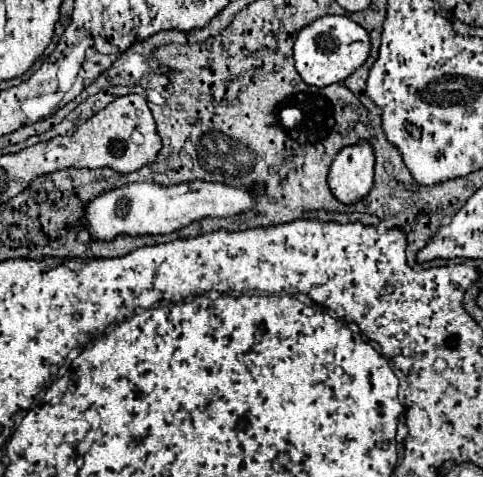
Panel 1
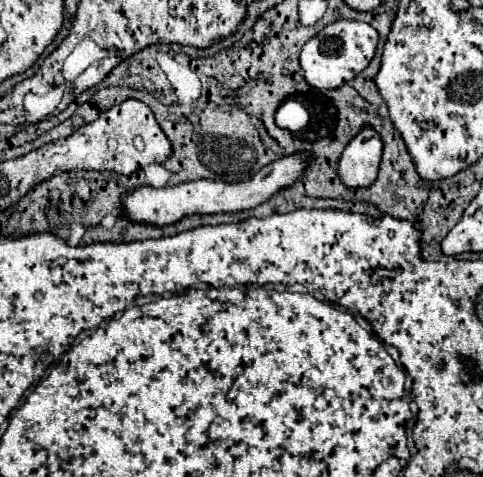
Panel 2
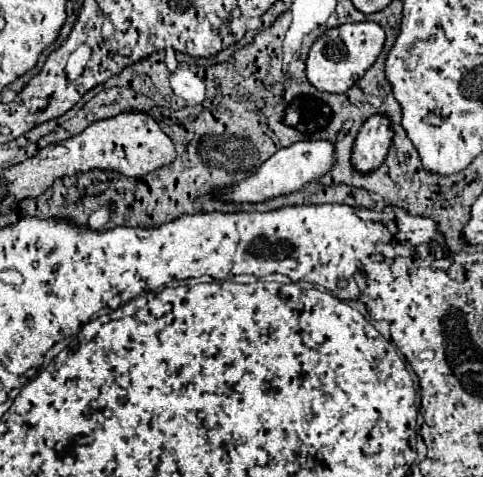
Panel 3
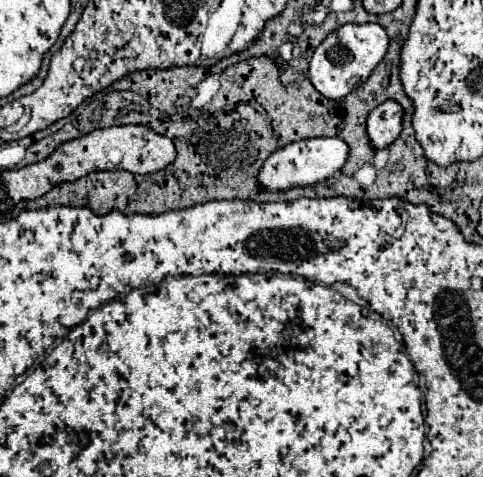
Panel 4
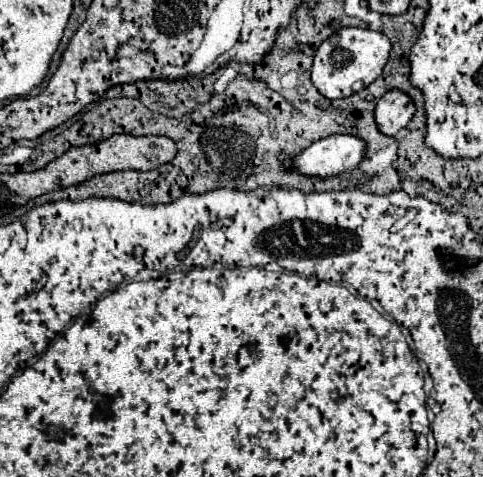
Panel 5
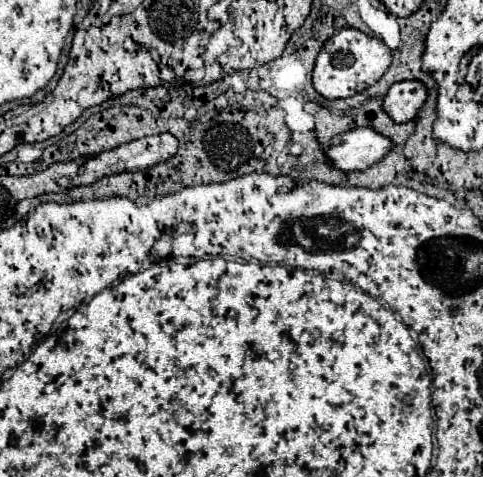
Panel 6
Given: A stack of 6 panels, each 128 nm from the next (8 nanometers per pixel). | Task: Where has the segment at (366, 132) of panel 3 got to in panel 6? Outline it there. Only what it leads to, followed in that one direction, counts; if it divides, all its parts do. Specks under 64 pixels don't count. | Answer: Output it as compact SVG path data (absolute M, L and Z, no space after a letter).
M404 80L396 82L388 90L382 108L396 124L406 124L420 112L424 100L426 100L424 86L414 80Z

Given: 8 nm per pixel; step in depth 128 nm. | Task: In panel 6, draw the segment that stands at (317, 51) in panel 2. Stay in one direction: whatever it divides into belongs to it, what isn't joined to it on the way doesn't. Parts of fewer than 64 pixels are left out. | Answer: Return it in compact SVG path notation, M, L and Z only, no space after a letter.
M342 28L336 32L320 50L314 66L314 88L328 100L348 98L354 96L372 84L376 84L392 62L392 50L380 40L370 34L364 34L354 28Z

